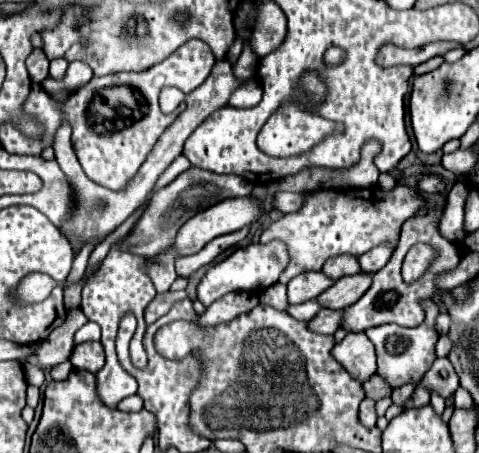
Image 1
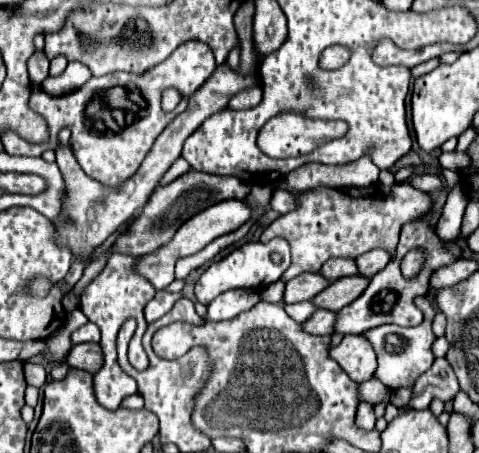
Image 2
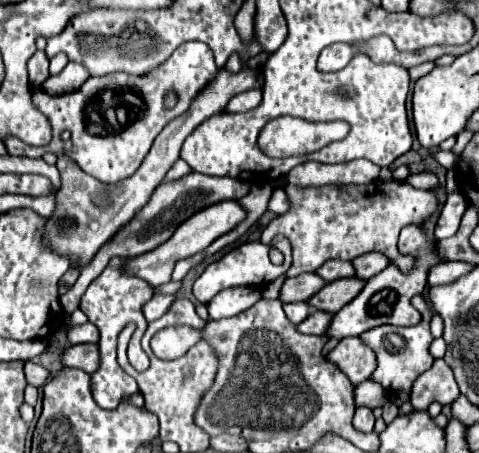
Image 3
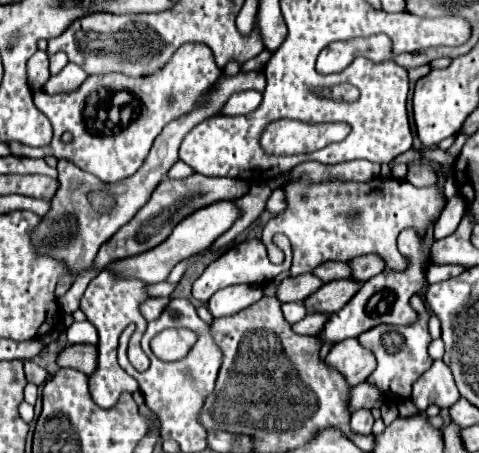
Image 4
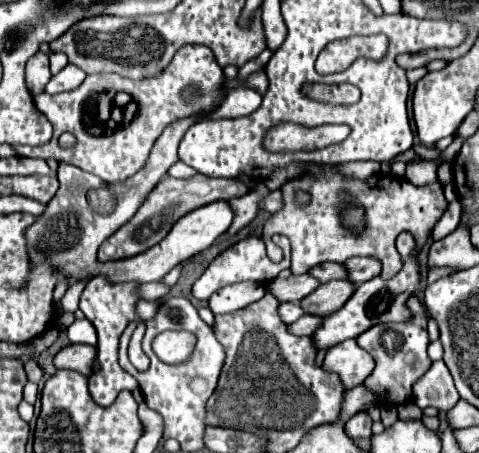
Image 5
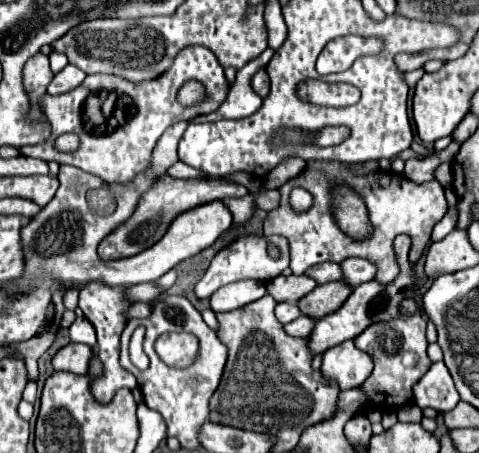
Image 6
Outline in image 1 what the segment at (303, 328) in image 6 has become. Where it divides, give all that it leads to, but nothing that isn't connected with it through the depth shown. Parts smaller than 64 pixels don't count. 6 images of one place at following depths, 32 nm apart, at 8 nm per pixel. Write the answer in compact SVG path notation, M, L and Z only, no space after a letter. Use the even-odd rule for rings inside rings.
M322 308L318 310L318 314L308 322L308 330L316 332L316 334L334 334L338 330L342 312L340 310L328 310Z

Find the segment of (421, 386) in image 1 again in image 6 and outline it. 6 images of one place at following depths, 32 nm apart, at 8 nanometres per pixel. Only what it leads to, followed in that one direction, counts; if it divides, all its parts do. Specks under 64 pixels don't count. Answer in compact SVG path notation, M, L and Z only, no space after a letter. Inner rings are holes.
M442 362L432 364L422 380L414 386L414 402L420 408L430 406L438 412L452 410L460 402L452 376L448 376L448 368L444 368Z

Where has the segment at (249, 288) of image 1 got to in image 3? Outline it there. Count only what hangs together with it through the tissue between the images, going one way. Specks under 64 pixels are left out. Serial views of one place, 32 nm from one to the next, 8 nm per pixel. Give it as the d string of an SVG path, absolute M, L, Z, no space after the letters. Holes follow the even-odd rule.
M276 236L276 238L272 240L272 246L276 246L276 248L284 254L284 264L274 266L274 264L270 262L270 258L268 258L268 246L264 246L262 242L246 242L246 244L238 246L238 248L232 248L232 250L230 250L228 254L224 254L220 260L212 262L212 264L202 272L202 276L194 282L194 296L196 296L196 300L202 302L202 304L208 304L220 290L230 288L230 286L246 284L246 286L258 286L258 288L262 288L262 286L274 282L280 274L284 274L284 272L290 268L290 264L292 264L292 252L290 252L290 242L288 242L288 238L284 238L284 236Z

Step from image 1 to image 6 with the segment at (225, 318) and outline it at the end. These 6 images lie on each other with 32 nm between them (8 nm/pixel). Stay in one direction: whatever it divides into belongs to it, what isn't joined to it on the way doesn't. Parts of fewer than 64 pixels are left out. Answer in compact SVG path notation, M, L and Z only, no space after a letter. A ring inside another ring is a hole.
M242 280L242 282L232 282L220 288L212 298L210 306L212 310L218 312L230 312L236 308L242 308L244 304L250 304L266 294L266 286L258 280Z

